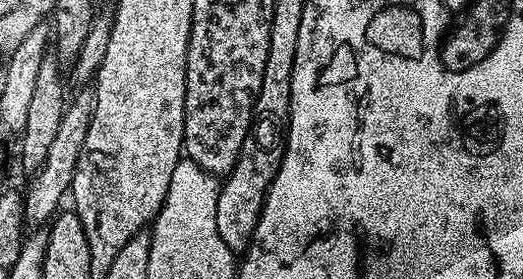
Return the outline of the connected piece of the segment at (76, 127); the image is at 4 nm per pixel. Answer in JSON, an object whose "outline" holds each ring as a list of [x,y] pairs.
{"outline":[[[83,86],[76,98],[75,104],[68,103],[63,110],[61,118],[61,127],[57,129],[57,138],[53,138],[52,145],[49,146],[49,154],[45,154],[45,162],[38,172],[30,177],[31,185],[25,188],[23,192],[23,219],[28,225],[39,224],[35,226],[43,226],[48,223],[60,211],[63,196],[70,193],[71,183],[73,182],[73,174],[77,170],[77,158],[81,158],[81,146],[85,146],[85,134],[89,134],[89,122],[93,118],[93,110],[95,109],[95,89],[91,86]]]}

